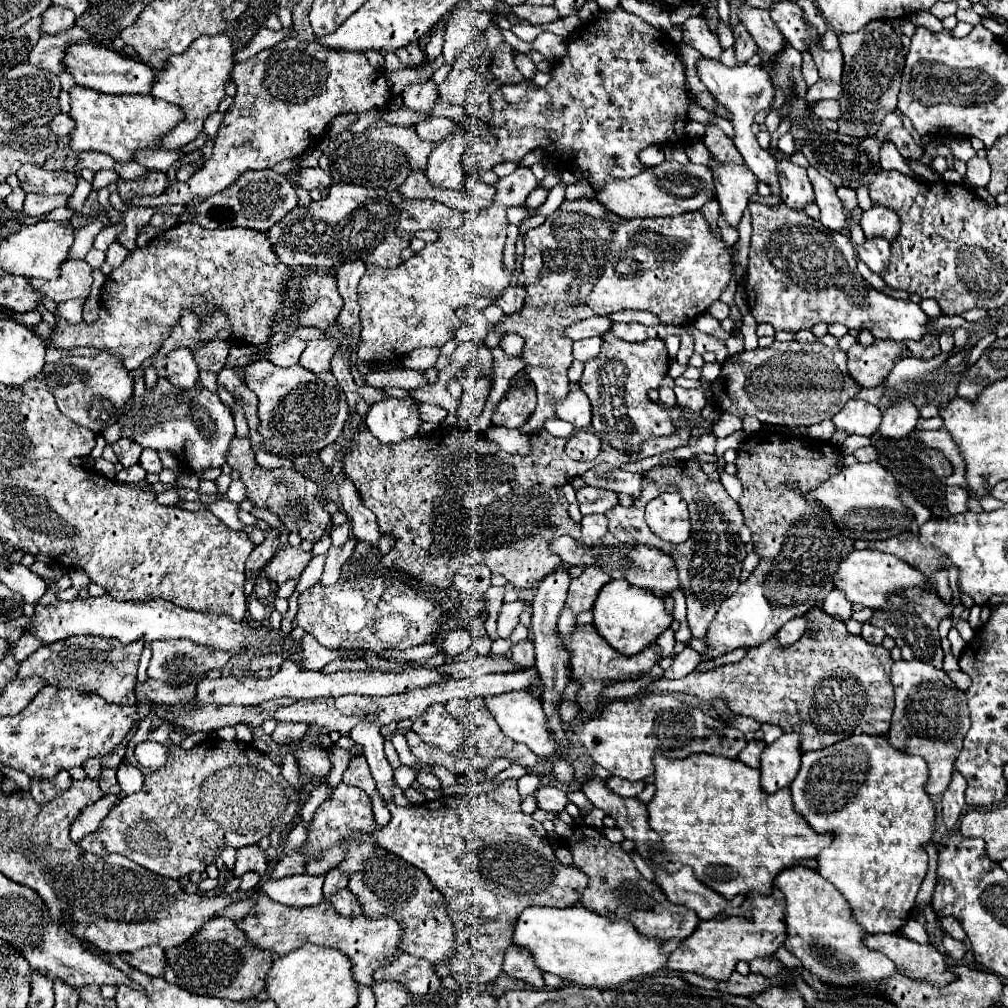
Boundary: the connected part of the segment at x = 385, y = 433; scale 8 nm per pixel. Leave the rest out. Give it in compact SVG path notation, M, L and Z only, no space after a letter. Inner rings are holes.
M387 397L369 409L365 425L379 443L391 445L417 435L421 419L413 399Z

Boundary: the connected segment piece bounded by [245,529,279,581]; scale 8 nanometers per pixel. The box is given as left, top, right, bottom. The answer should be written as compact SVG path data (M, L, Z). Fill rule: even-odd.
M269 529L267 531L267 537L261 545L257 545L253 549L253 553L249 555L247 559L247 565L245 565L245 571L247 571L247 579L251 581L251 573L261 573L267 565L269 559L273 559L275 551L279 549L279 531L277 529Z

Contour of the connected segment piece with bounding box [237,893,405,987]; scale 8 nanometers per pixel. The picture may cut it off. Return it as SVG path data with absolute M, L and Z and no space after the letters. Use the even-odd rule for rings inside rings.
M261 893L257 905L253 911L237 923L245 935L261 949L269 949L279 955L287 955L289 951L301 947L303 943L315 943L321 947L331 947L343 951L351 963L353 963L353 979L363 985L373 985L375 983L375 971L381 965L387 965L397 957L401 951L401 937L405 931L405 925L399 925L399 921L381 915L369 919L367 915L359 917L341 917L329 903L319 903L315 907L305 907L305 909L293 909L279 905L271 901L265 893Z

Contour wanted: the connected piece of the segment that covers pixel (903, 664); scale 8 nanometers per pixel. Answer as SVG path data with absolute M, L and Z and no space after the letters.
M895 661L891 683L895 687L895 711L887 739L899 751L925 757L929 763L929 783L925 789L929 795L941 795L949 787L955 757L971 725L965 693L955 687L945 671L923 661Z

